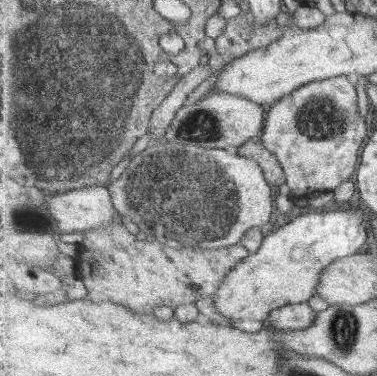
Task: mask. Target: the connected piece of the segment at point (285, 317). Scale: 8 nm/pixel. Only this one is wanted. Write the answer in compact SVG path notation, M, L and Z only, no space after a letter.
M307 303L290 304L273 310L267 323L279 330L301 330L313 326L317 314Z

